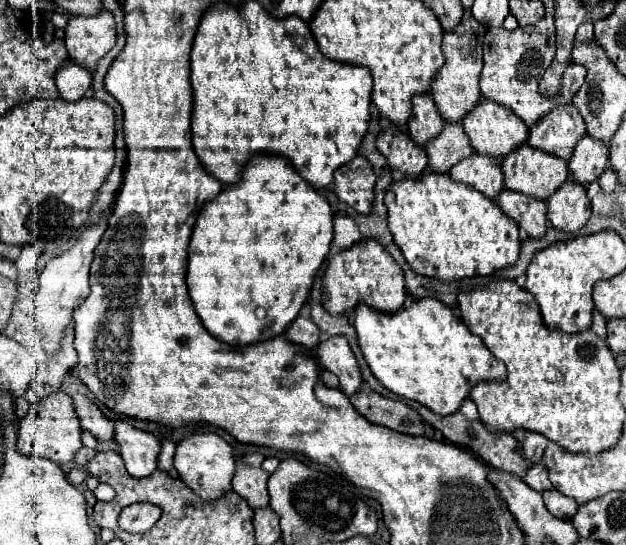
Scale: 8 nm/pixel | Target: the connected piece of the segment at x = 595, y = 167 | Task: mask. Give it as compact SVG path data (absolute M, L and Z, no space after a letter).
M583 136L569 160L569 172L575 182L589 184L595 178L601 176L601 172L607 168L609 162L609 148L591 136Z

